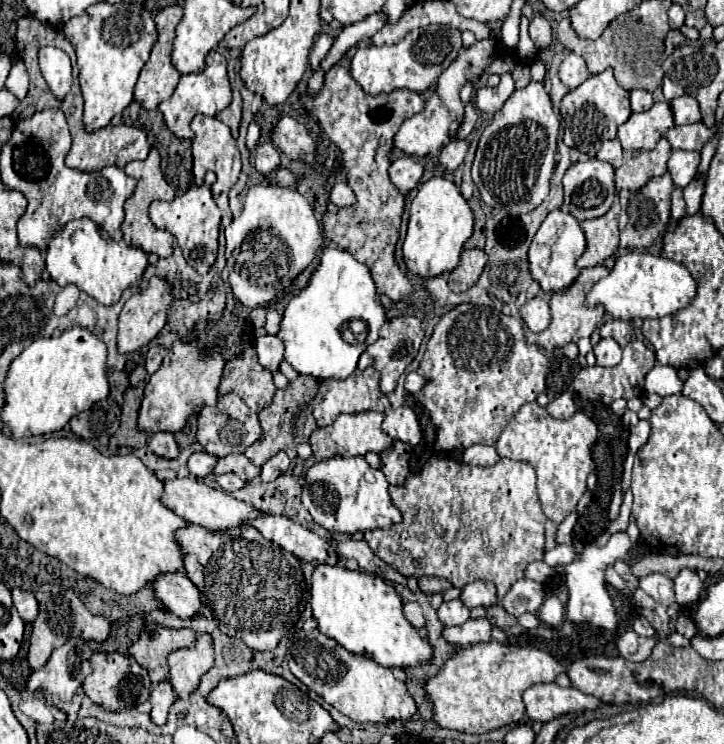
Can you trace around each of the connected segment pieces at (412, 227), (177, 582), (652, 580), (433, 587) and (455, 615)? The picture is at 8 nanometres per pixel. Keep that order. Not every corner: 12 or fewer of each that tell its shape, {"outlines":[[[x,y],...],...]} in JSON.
{"outlines":[[[427,180],[409,208],[407,270],[459,264],[473,212],[459,186]],[[185,572],[159,574],[155,598],[179,618],[201,608]],[[665,574],[639,578],[641,590],[665,608],[675,604],[673,582]],[[419,578],[419,590],[427,596],[445,592],[451,582],[445,578]],[[461,600],[439,606],[443,626],[459,626],[469,618]]]}

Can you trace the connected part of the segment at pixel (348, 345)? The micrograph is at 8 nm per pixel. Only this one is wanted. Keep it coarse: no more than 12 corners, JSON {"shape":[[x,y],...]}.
{"shape":[[323,248],[277,338],[315,378],[347,378],[387,310],[365,262]]}

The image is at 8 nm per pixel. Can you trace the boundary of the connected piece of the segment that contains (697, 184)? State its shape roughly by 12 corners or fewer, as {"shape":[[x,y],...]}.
{"shape":[[699,176],[683,188],[687,214],[701,210],[705,176]]}

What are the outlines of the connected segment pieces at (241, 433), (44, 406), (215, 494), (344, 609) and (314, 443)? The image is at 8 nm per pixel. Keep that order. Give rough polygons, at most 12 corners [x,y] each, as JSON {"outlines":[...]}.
{"outlines":[[[237,394],[203,406],[199,444],[217,458],[261,436],[257,412]],[[81,326],[11,362],[15,438],[109,396],[107,346]],[[193,476],[159,498],[187,522],[229,530],[261,512]],[[317,564],[319,632],[381,666],[417,666],[429,642],[383,578]],[[383,412],[341,414],[309,438],[315,460],[383,452]]]}

